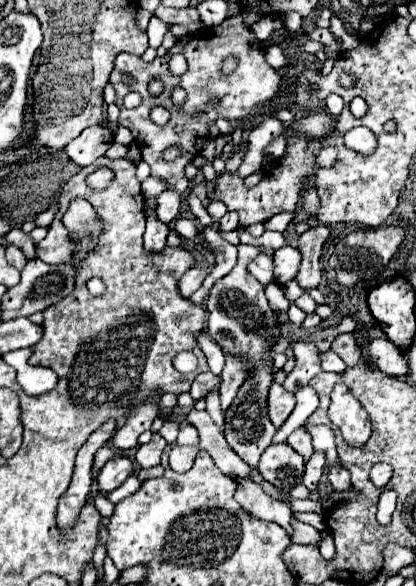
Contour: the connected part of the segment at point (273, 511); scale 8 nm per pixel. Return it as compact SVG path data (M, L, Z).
M238 480L236 500L238 500L238 504L242 504L242 508L246 508L246 512L252 512L252 516L258 516L262 520L272 520L292 534L290 506L276 498L270 498L256 482Z

